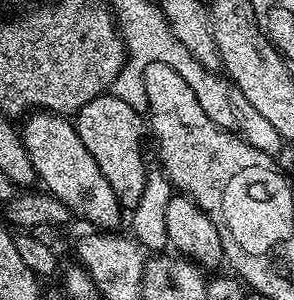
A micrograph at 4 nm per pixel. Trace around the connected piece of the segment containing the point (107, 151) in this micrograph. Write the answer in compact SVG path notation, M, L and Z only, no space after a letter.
M102 95L91 99L76 113L75 124L79 139L83 139L83 147L91 151L95 163L99 163L99 171L107 175L107 183L111 183L111 191L115 191L122 206L137 205L147 183L147 163L141 150L141 140L147 137L147 125L142 114L121 97Z

